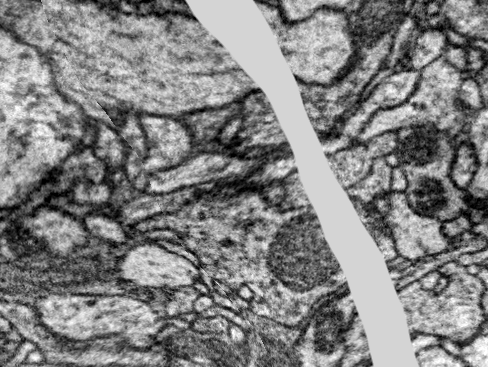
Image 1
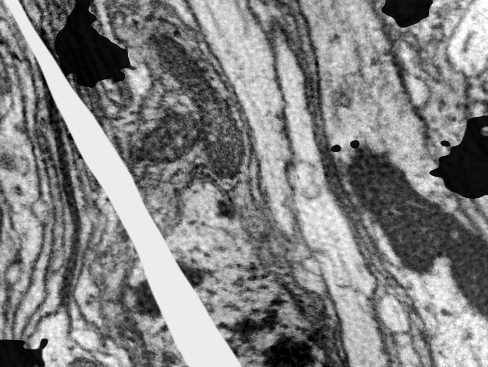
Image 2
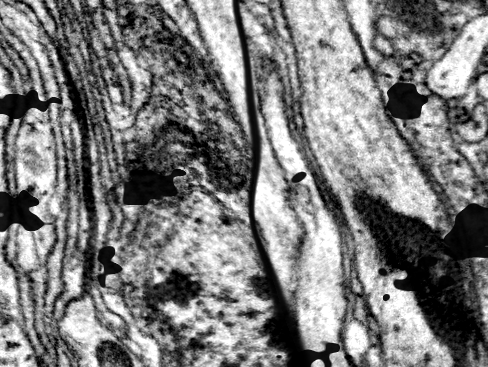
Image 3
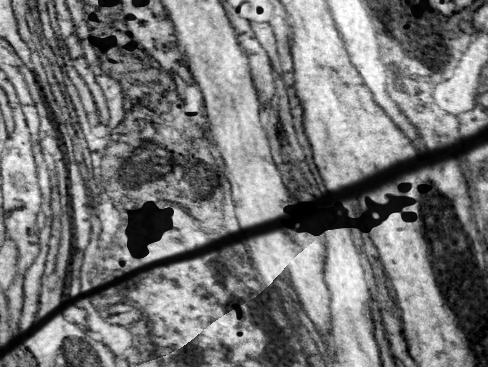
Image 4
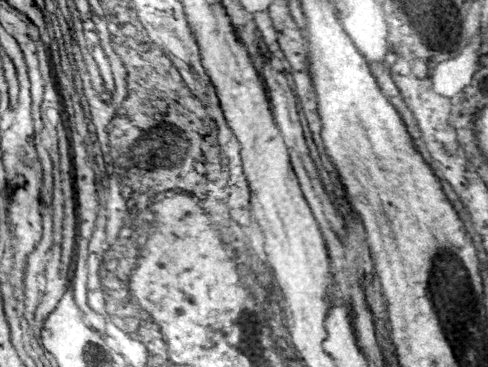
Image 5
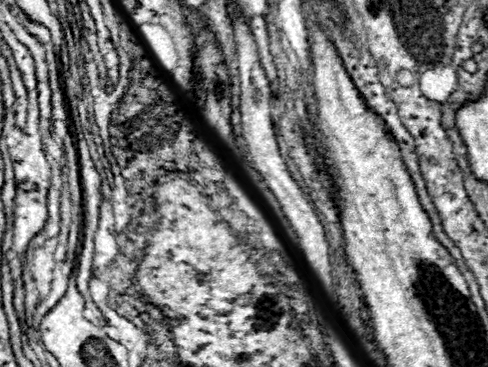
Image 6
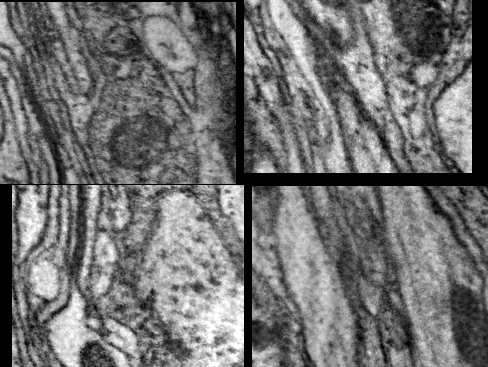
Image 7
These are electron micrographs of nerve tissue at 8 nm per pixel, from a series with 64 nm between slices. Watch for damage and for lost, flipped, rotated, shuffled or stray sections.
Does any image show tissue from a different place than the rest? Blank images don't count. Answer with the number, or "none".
1

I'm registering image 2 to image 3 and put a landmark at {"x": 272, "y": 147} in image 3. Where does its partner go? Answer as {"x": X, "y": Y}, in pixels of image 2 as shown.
{"x": 290, "y": 127}

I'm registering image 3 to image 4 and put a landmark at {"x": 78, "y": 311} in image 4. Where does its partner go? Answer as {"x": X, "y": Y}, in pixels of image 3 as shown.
{"x": 110, "y": 315}

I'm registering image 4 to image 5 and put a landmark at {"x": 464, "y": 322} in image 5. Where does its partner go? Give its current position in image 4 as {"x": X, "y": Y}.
{"x": 474, "y": 305}

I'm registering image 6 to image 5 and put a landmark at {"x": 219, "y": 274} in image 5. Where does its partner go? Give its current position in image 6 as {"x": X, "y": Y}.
{"x": 234, "y": 260}

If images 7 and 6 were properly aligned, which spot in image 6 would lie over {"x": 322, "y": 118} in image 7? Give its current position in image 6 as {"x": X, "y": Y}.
{"x": 314, "y": 145}

